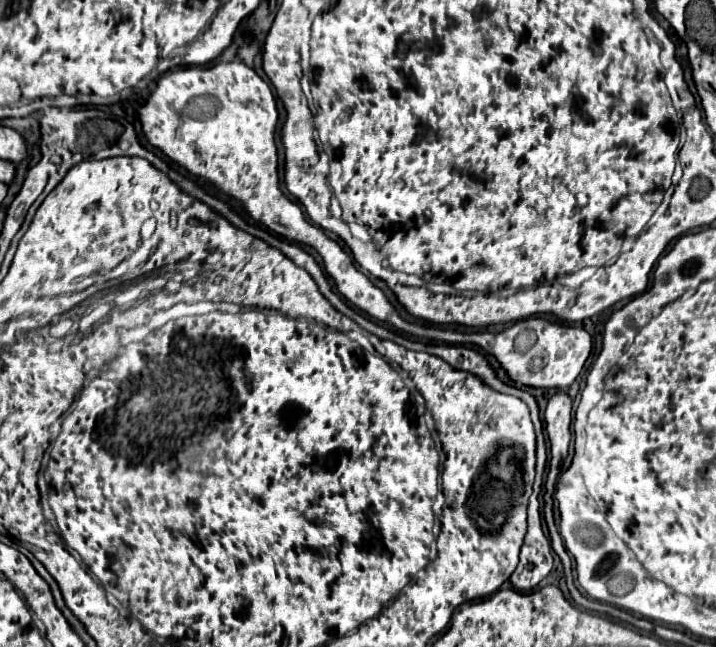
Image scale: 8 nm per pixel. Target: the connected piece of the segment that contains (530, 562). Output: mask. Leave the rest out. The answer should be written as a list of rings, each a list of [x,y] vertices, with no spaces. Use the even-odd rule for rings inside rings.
[[[537,470],[537,478],[535,478],[535,488],[533,488],[533,496],[529,500],[529,528],[527,528],[527,536],[521,548],[521,560],[517,570],[511,574],[511,582],[515,588],[519,590],[531,590],[535,588],[553,568],[553,550],[549,540],[543,536],[543,528],[541,528],[541,514],[539,514],[539,490],[541,490],[541,480],[543,478],[543,470]]]

